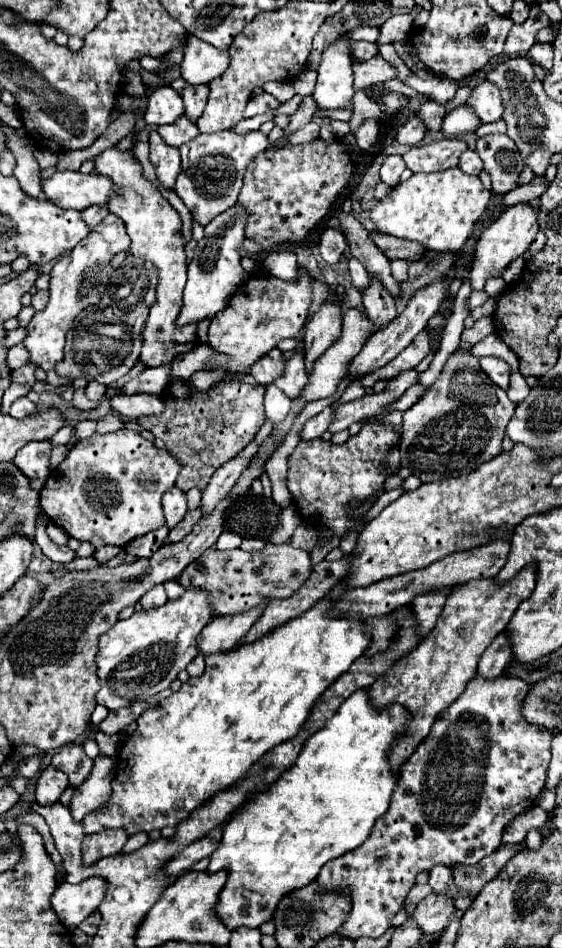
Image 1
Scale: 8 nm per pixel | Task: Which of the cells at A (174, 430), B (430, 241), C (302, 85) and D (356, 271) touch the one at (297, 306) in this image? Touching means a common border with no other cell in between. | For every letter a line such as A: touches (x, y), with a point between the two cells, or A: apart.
A: touches (231, 379)
B: apart
C: apart
D: apart

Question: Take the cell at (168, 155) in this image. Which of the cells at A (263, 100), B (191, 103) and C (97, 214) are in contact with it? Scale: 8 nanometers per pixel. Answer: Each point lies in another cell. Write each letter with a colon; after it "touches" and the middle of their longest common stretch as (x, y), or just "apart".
A: apart
B: apart
C: apart

